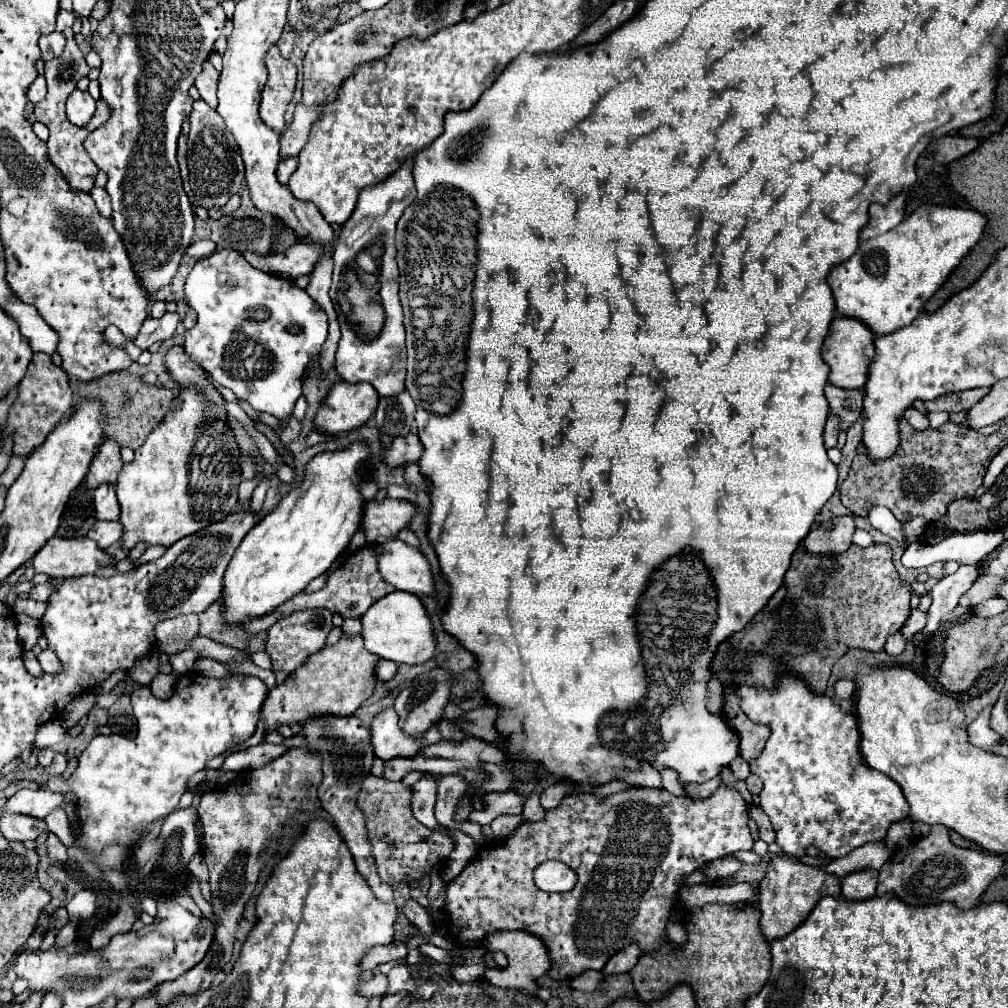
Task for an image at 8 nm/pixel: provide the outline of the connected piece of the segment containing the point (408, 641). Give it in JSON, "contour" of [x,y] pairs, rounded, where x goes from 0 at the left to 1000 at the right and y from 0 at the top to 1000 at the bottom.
{"contour":[[[391,585],[389,589],[383,589],[375,597],[371,597],[357,615],[361,641],[381,655],[389,655],[393,659],[419,659],[431,649],[433,635],[429,629],[427,613],[419,597],[407,587]]]}

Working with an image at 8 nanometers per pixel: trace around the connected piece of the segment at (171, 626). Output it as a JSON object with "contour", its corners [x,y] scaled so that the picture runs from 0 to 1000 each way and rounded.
{"contour":[[[175,611],[155,621],[155,639],[167,651],[183,647],[196,631],[196,611]]]}

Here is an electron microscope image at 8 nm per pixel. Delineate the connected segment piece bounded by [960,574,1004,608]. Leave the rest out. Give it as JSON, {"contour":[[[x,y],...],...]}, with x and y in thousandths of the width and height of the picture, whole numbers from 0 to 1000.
{"contour":[[[970,571],[970,575],[966,577],[966,581],[952,593],[952,601],[958,601],[958,603],[966,603],[968,599],[984,593],[988,589],[986,583],[992,581],[992,577],[996,577],[996,573],[988,573],[988,571]]]}

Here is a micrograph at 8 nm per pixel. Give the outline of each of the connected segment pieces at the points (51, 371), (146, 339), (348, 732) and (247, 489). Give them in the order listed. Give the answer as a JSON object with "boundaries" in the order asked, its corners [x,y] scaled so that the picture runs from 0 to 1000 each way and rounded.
{"boundaries":[[[[34,351],[28,363],[24,377],[18,383],[18,395],[8,407],[4,433],[14,431],[12,452],[28,452],[32,446],[46,437],[46,433],[60,419],[63,409],[71,403],[71,387],[67,381],[67,373],[60,363],[54,363],[48,351]]],[[[173,310],[173,312],[163,312],[159,317],[153,317],[153,315],[147,313],[145,319],[141,321],[141,325],[139,325],[133,341],[135,341],[137,345],[145,347],[145,345],[147,345],[149,341],[153,341],[153,339],[167,337],[167,335],[173,331],[177,319],[179,319],[179,315],[177,315],[175,310]]],[[[331,710],[306,714],[300,722],[304,726],[306,738],[315,742],[317,748],[319,748],[319,754],[321,754],[319,756],[321,774],[319,774],[317,784],[315,784],[319,802],[329,808],[337,829],[341,831],[341,835],[345,837],[345,841],[347,841],[347,845],[351,849],[355,865],[363,871],[363,875],[369,881],[369,885],[373,887],[373,891],[377,891],[379,895],[389,895],[391,893],[391,885],[389,885],[387,879],[379,877],[377,871],[375,871],[375,865],[373,865],[373,859],[371,859],[371,851],[369,851],[369,845],[367,845],[367,835],[363,831],[361,808],[353,800],[353,792],[357,788],[359,772],[367,766],[367,760],[371,756],[371,744],[369,744],[369,738],[367,738],[367,726],[353,712],[331,712]]],[[[254,473],[248,476],[241,476],[236,483],[237,498],[249,495],[251,487],[256,480],[257,476]]]]}

